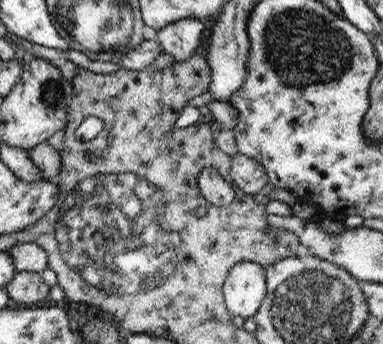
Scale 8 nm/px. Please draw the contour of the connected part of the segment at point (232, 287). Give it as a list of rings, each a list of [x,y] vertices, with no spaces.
[[[244,261],[235,264],[223,282],[223,297],[229,312],[247,319],[254,317],[268,296],[265,267]]]

